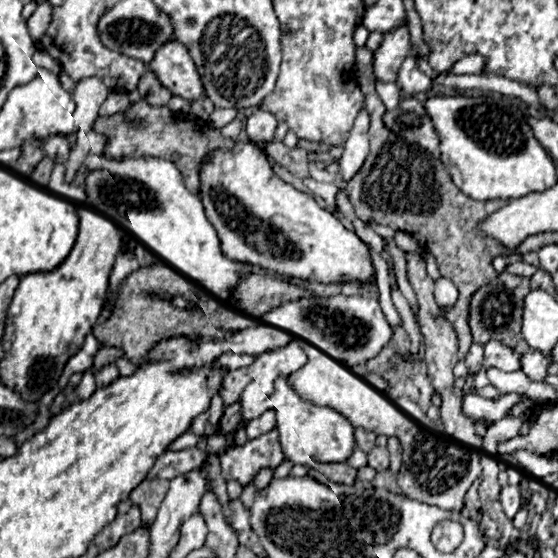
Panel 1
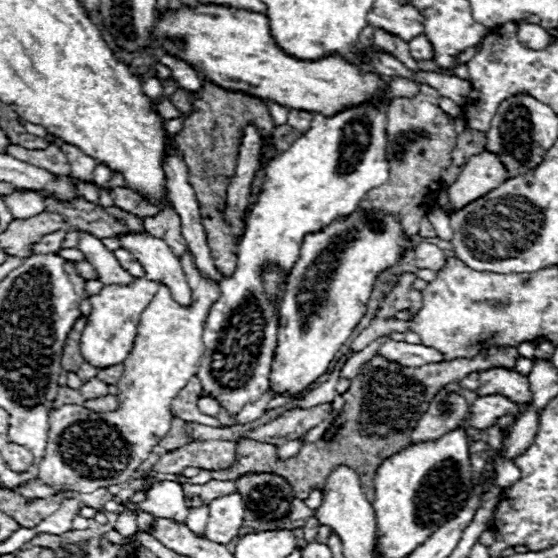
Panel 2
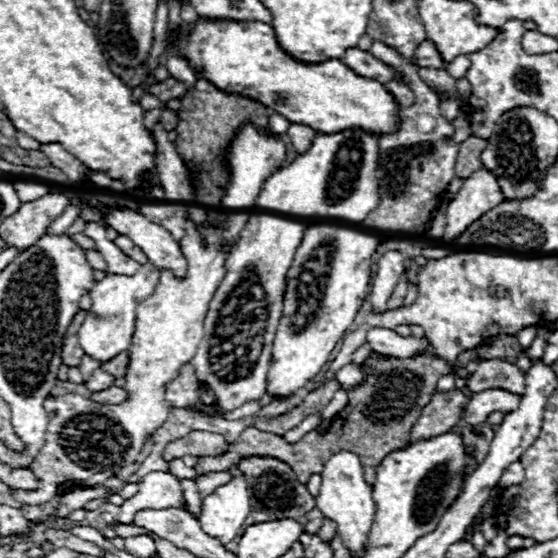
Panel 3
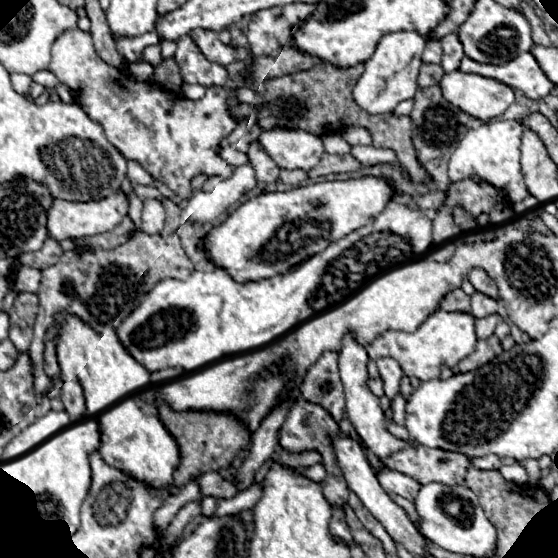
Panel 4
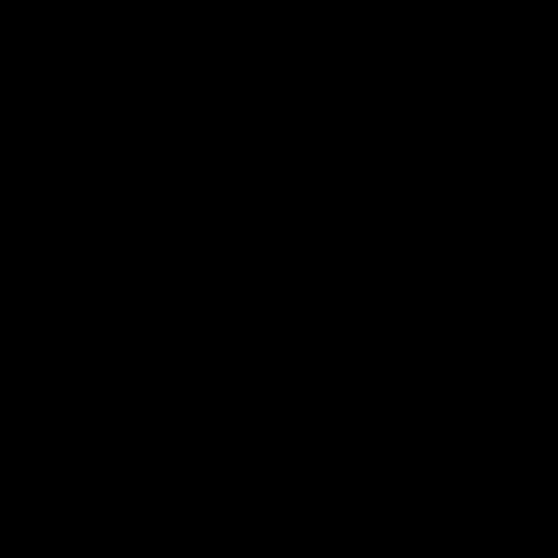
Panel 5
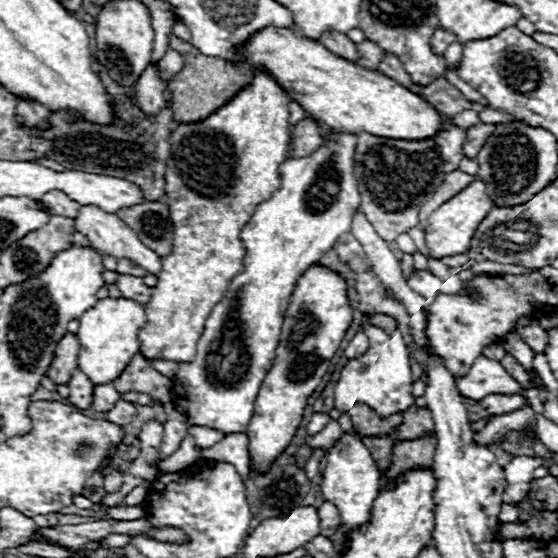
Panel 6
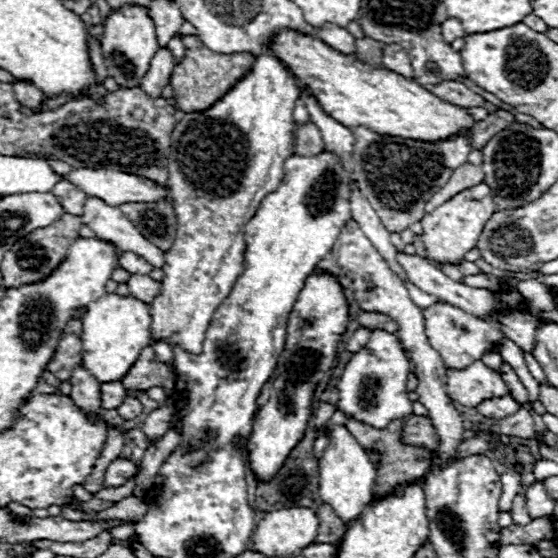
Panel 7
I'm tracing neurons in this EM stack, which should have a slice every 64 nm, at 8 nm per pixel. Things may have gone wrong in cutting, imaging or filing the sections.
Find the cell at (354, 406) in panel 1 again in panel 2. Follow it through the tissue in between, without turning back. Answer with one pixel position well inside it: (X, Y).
(86, 455)

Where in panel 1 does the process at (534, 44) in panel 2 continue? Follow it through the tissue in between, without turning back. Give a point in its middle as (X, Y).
(39, 23)

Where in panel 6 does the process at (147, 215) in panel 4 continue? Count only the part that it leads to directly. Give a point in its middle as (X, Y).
(405, 242)

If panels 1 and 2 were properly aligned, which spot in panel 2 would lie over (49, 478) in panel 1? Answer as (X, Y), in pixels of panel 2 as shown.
(64, 55)

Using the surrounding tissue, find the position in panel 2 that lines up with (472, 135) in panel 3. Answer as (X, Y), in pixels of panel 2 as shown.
(473, 124)

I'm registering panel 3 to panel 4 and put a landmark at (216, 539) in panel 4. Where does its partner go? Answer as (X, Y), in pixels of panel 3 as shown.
(133, 44)

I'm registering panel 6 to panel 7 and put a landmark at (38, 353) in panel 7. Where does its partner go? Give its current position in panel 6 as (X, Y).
(34, 358)

